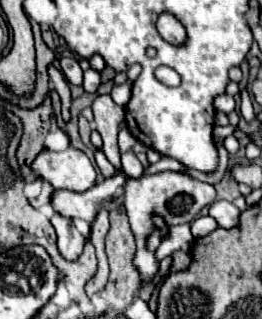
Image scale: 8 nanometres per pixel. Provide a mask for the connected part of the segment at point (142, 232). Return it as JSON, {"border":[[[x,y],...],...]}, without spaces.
{"border":[[[158,173],[158,175],[148,175],[148,177],[142,177],[142,179],[132,179],[132,181],[126,181],[126,187],[124,187],[124,205],[126,205],[126,213],[128,213],[128,219],[130,219],[130,227],[132,227],[132,233],[136,237],[136,245],[138,245],[138,251],[136,251],[136,257],[134,257],[134,263],[140,271],[140,279],[152,279],[158,271],[158,261],[154,257],[154,253],[146,251],[144,243],[146,243],[146,235],[148,233],[154,233],[154,225],[150,223],[150,215],[154,211],[158,211],[166,223],[170,225],[178,225],[178,223],[192,223],[198,213],[202,211],[202,207],[210,205],[214,201],[214,187],[210,183],[204,183],[204,181],[198,181],[186,173]]]}

